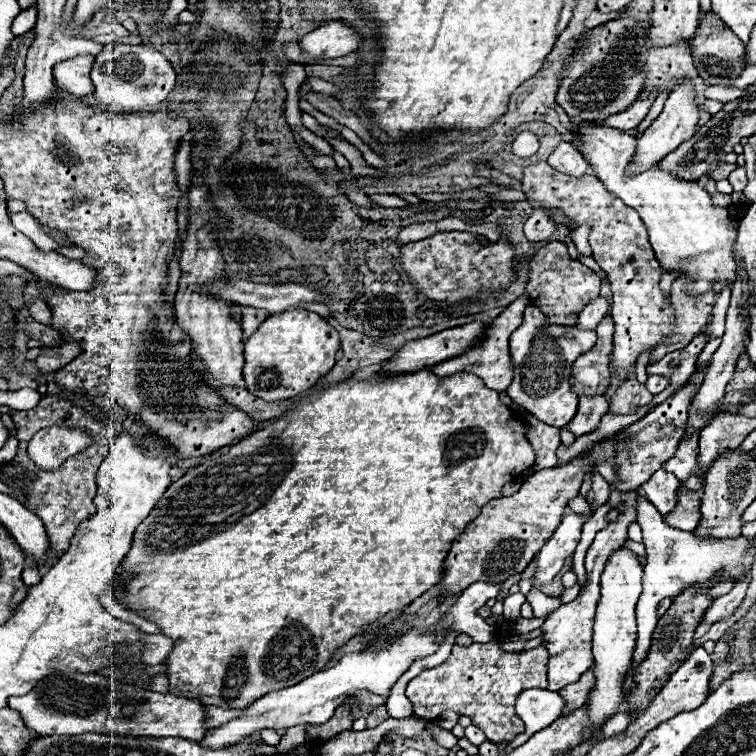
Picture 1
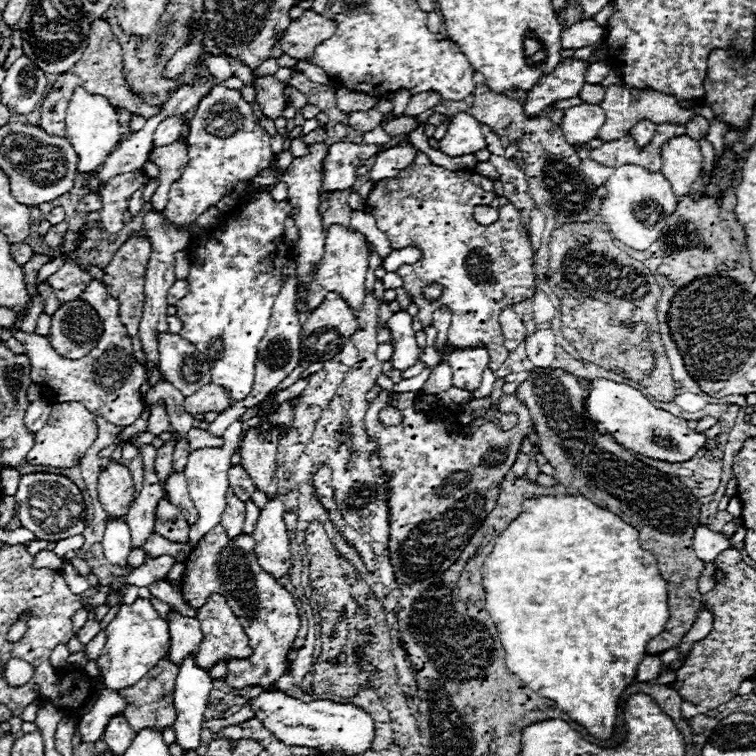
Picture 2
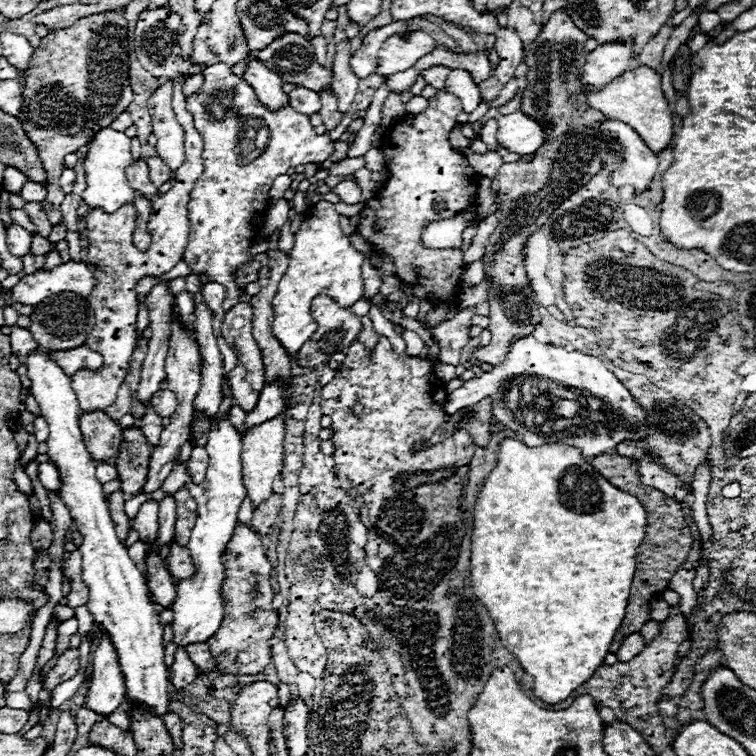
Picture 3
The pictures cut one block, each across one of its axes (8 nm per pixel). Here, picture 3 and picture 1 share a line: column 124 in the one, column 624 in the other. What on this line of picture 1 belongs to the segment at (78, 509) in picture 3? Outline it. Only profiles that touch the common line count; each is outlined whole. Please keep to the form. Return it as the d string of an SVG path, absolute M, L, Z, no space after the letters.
M628 548L616 550L606 562L606 570L600 580L600 600L594 616L594 676L596 682L588 694L588 718L592 724L602 726L606 720L620 712L624 702L622 682L632 668L632 658L636 650L636 602L642 592L642 566Z

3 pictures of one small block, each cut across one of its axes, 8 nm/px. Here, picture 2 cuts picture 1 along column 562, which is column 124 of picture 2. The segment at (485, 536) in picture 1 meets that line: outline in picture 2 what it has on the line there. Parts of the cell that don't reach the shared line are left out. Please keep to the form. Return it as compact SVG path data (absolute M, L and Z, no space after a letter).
M110 460L110 464L98 476L98 498L108 516L126 516L134 494L134 482L130 470Z

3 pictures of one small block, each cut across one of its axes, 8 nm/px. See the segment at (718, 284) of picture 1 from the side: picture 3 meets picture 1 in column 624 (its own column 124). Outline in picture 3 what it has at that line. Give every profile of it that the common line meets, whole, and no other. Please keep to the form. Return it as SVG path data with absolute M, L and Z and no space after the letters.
M112 128L98 130L96 136L92 138L92 142L90 142L90 150L88 150L88 156L84 160L88 188L84 190L82 200L90 208L102 208L108 214L116 212L124 204L132 204L136 192L134 192L134 188L130 186L130 182L126 180L126 174L124 174L124 170L130 162L132 162L130 138L124 132L118 132L118 130L112 130Z

